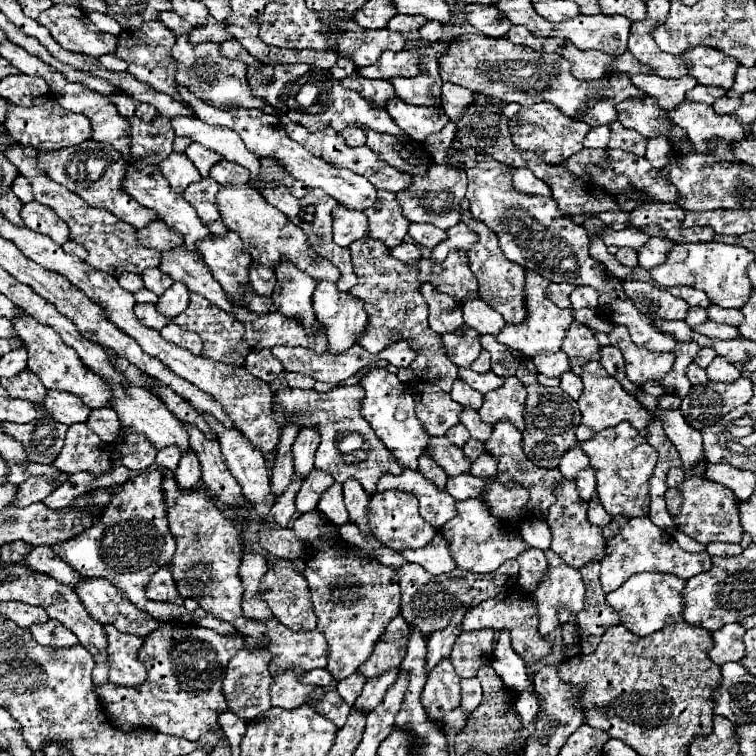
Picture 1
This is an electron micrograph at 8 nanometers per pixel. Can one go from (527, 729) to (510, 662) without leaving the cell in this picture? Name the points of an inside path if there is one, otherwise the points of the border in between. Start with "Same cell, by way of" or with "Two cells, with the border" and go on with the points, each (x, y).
Two cells, with the border (517, 694), (520, 694), (522, 691), (528, 690), (531, 693), (533, 693), (533, 695), (537, 698), (537, 701), (540, 705)

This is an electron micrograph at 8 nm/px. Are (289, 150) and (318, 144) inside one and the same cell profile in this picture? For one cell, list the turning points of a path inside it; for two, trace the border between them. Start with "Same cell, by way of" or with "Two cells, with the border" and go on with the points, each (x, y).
Two cells, with the border (276, 113), (280, 125), (288, 134), (288, 137), (303, 145), (308, 151), (311, 151), (316, 157), (320, 157), (326, 163), (349, 170)

